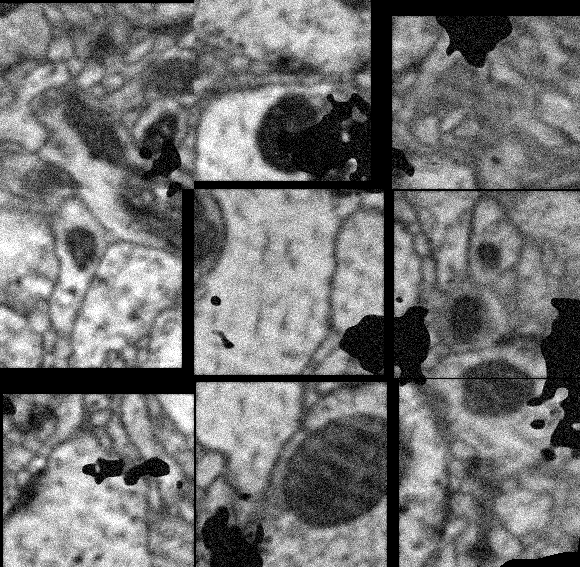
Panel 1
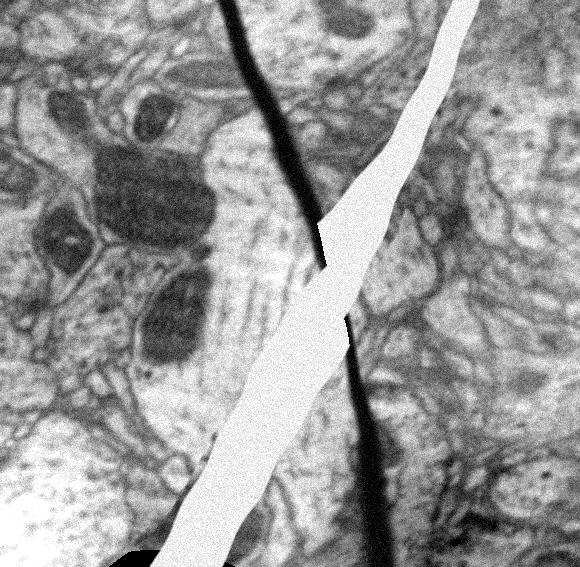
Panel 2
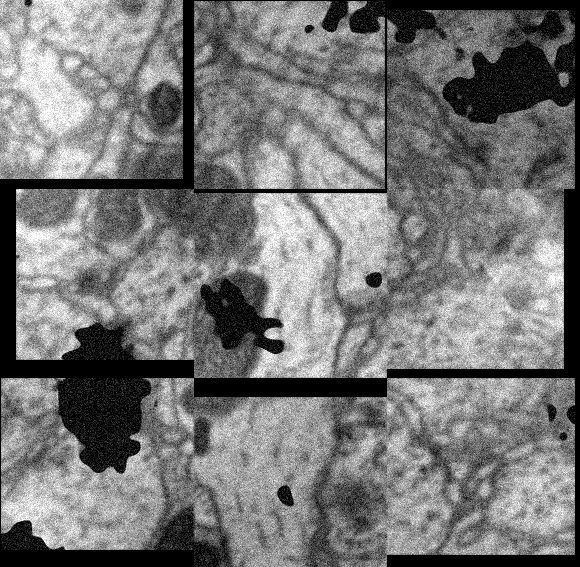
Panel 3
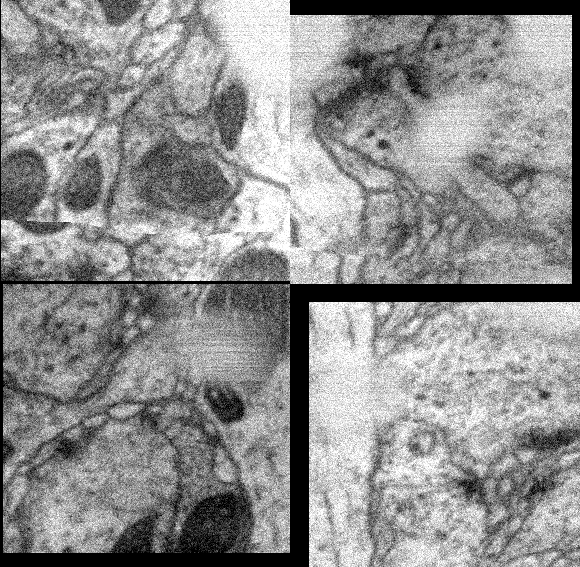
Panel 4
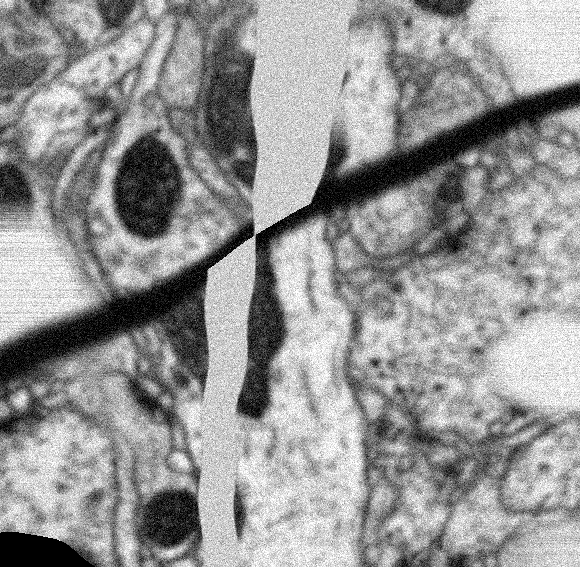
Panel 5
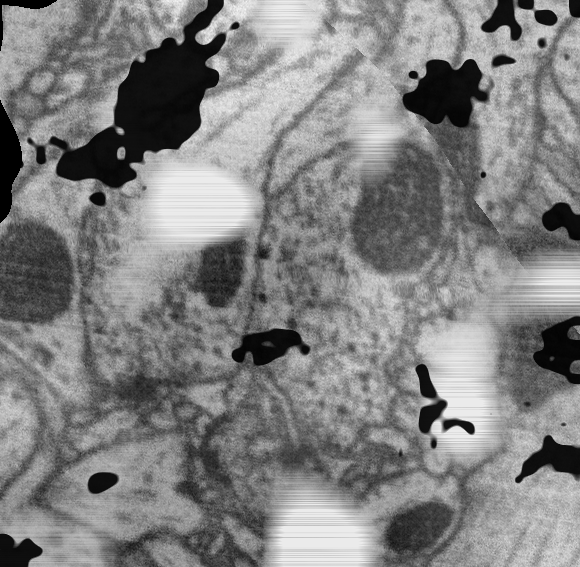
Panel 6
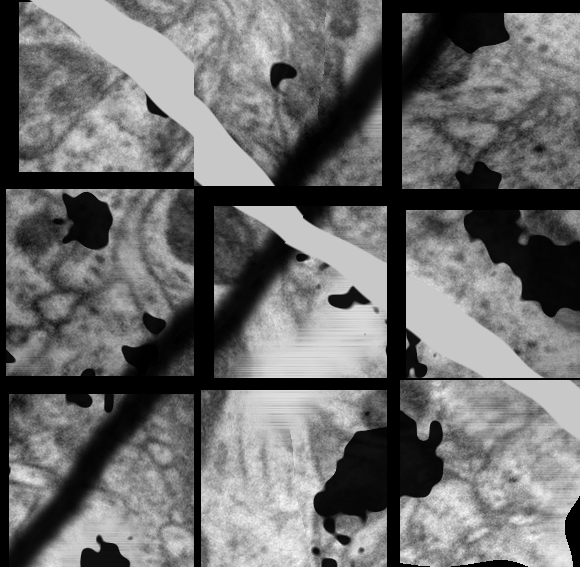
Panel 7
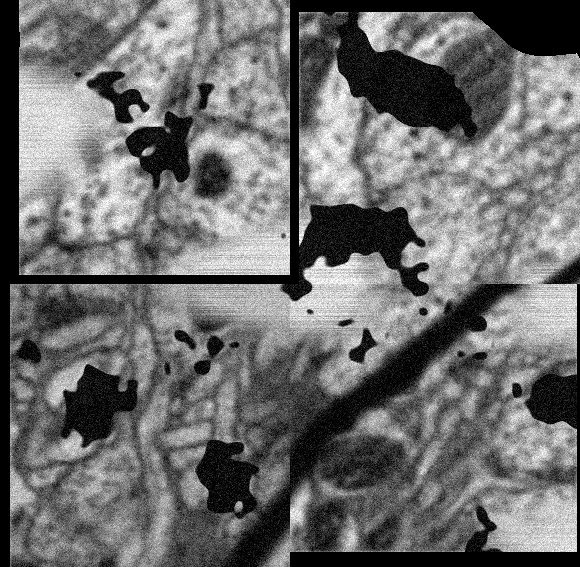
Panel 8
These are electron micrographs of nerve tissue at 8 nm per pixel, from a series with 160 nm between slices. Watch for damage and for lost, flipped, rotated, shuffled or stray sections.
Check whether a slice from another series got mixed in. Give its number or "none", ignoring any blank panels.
6

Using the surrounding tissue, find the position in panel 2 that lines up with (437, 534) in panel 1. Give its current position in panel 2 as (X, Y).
(422, 530)

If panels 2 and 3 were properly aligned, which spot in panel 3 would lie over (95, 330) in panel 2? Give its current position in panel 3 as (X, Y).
(148, 323)

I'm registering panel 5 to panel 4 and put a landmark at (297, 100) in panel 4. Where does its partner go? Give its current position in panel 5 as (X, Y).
(369, 126)

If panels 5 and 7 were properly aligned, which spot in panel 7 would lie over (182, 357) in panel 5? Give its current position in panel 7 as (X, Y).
(175, 413)

